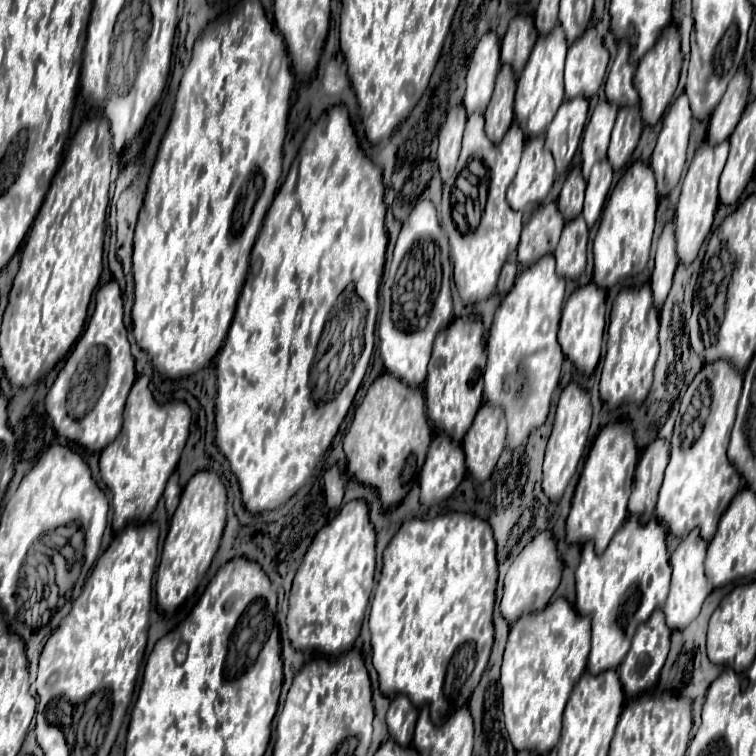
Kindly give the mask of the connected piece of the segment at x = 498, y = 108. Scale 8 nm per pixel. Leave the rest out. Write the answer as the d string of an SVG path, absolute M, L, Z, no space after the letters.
M501 66L495 82L493 98L485 112L485 134L493 144L499 144L513 124L513 98L515 98L515 74L511 66Z

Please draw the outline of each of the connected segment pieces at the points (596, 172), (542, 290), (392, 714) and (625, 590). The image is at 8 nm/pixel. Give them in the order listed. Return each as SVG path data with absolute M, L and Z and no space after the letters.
M599 162L597 166L593 166L589 182L587 182L585 208L583 208L583 218L587 220L589 228L601 218L603 206L611 190L611 182L613 182L613 170L609 162Z
M549 254L541 262L525 268L511 292L495 312L487 338L485 402L503 406L507 420L507 450L513 452L527 442L531 432L547 422L553 392L559 386L563 354L557 342L561 310L565 302L565 280L555 270L555 258Z
M403 694L393 698L387 712L387 726L389 726L389 736L399 746L405 746L405 748L411 746L417 716L419 716L419 710L413 706L413 702L409 702L409 698L405 698Z
M629 516L625 526L613 536L605 554L595 554L593 544L587 542L581 550L581 564L577 578L577 610L591 614L593 638L587 670L601 674L615 670L631 648L631 640L639 624L643 624L653 610L661 608L669 594L671 566L667 554L667 534L659 520L651 518L647 524Z

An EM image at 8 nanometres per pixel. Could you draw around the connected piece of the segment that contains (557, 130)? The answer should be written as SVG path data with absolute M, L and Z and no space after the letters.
M573 98L573 102L563 102L557 118L551 122L545 138L545 148L551 152L557 164L557 174L569 170L571 160L581 144L581 136L587 122L589 104L585 98Z

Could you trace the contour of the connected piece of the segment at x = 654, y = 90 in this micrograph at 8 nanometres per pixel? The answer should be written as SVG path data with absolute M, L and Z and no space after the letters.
M675 26L665 28L665 34L661 34L657 46L645 54L645 58L639 62L639 68L635 72L635 86L641 96L641 118L645 124L655 126L667 106L673 100L673 94L677 90L677 80L679 80L679 70L681 70L681 38L679 30Z

